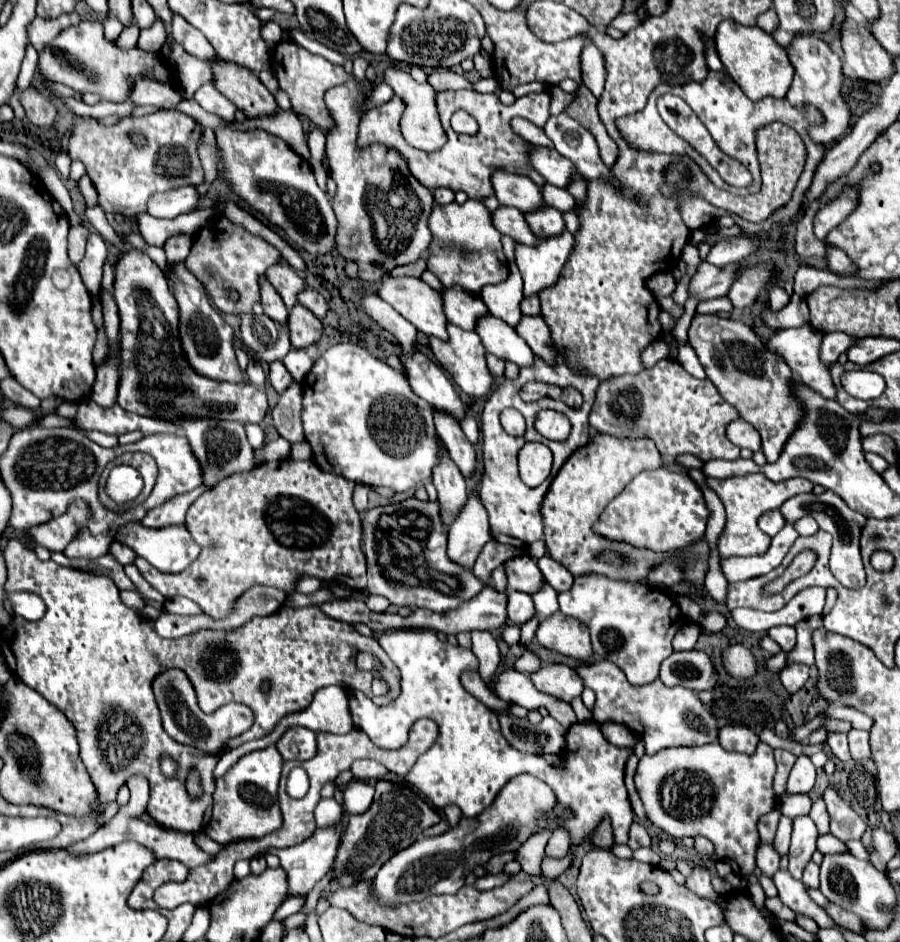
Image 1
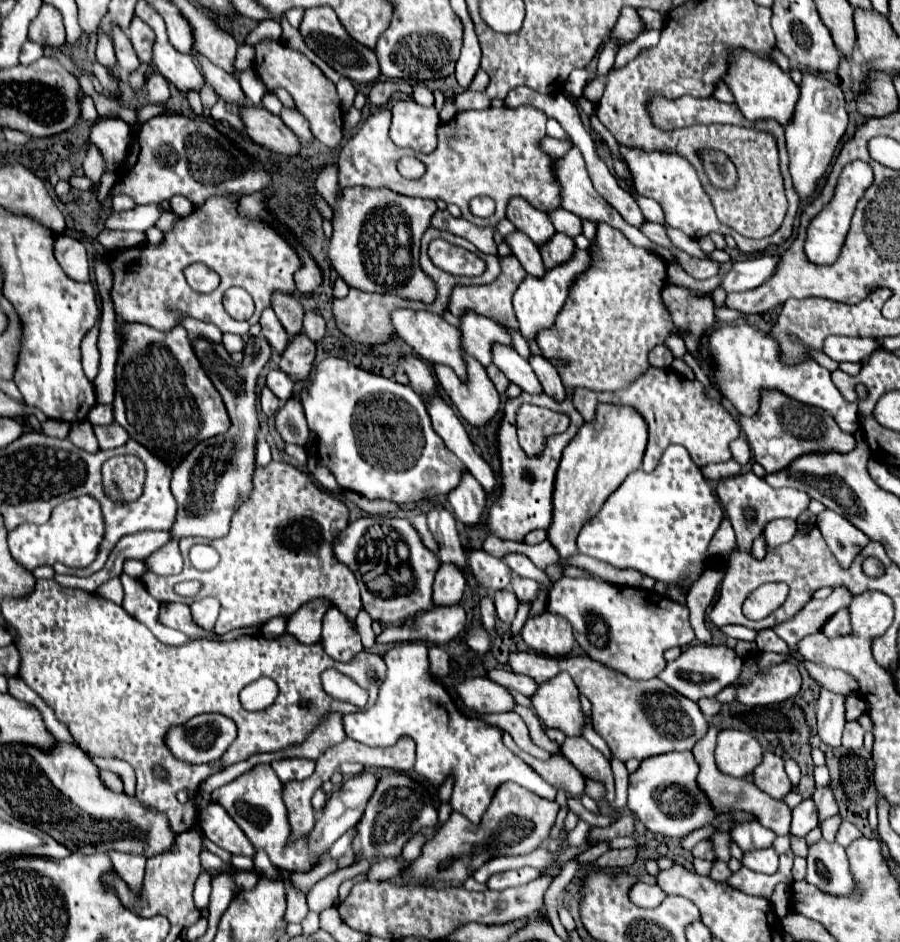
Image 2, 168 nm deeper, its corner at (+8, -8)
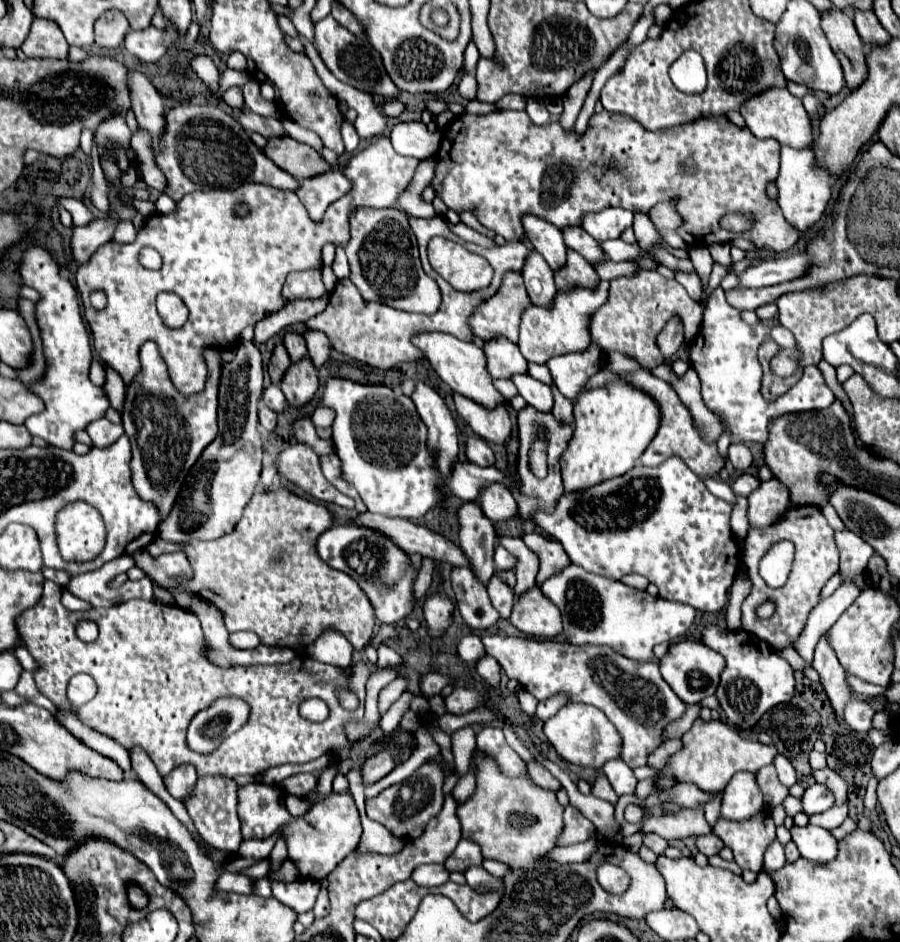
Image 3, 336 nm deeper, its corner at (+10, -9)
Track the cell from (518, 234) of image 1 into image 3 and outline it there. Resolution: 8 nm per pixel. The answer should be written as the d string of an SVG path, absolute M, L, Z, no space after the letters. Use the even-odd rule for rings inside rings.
M531 250L521 274L531 302L537 306L551 306L557 288L553 282L553 270L545 262L545 258L541 258L541 254Z

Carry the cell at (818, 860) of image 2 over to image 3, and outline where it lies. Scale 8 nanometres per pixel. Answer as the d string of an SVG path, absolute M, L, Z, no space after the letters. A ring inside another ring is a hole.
M811 824L805 828L795 826L791 834L801 856L813 864L823 866L825 862L831 862L831 858L837 856L837 840L825 828L817 828Z

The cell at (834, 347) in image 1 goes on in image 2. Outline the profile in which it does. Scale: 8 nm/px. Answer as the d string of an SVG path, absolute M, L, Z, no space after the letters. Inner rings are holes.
M831 335L825 339L823 353L837 363L843 363L843 361L859 363L859 361L867 359L871 353L875 353L877 349L881 349L881 343L877 339L871 339L871 337L837 337L837 335Z

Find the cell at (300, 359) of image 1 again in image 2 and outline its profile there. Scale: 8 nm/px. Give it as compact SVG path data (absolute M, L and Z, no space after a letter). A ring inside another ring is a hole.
M275 369L275 371L269 371L267 375L267 387L281 399L281 401L287 401L291 397L291 391L293 391L293 381L291 377L287 377L281 369Z

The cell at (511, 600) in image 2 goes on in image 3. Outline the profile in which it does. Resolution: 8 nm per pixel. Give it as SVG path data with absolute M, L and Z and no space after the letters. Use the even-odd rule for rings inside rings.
M493 576L487 584L487 592L495 610L501 614L501 618L507 620L513 610L513 590L505 582L501 582L497 576Z

